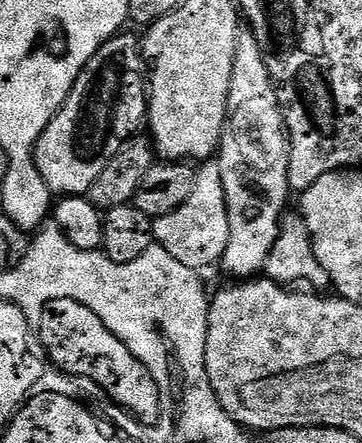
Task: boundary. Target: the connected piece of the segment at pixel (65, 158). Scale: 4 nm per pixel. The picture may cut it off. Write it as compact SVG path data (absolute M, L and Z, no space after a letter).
M120 34L111 37L89 58L81 70L73 90L66 102L59 107L59 113L49 122L49 126L35 143L35 169L45 178L52 194L65 196L87 196L93 182L101 178L105 166L121 151L132 136L140 135L142 126L149 116L149 80L145 75L145 61L140 37Z

